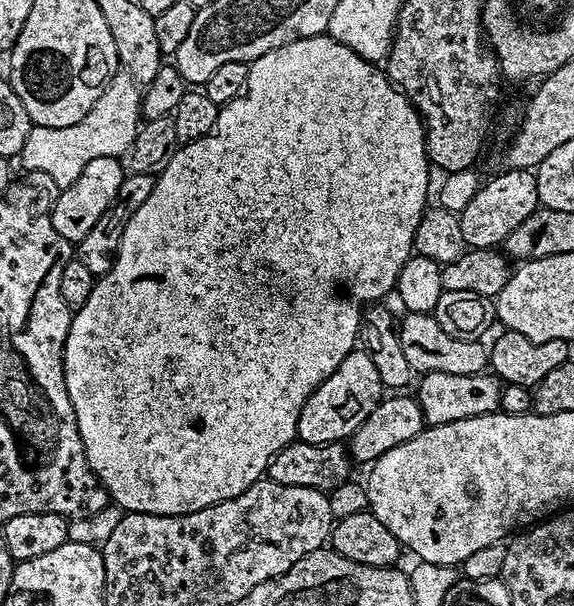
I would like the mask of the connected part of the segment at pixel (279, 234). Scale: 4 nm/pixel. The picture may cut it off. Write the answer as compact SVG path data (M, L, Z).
M327 33L306 39L296 39L279 49L271 49L271 53L263 53L263 57L254 59L249 64L245 94L235 101L224 104L218 110L217 124L213 127L212 135L204 135L199 141L178 146L171 165L167 165L167 169L163 169L160 175L156 176L151 189L151 197L147 197L147 201L143 201L143 205L139 205L139 209L135 209L135 217L131 217L131 221L127 221L127 229L123 229L123 241L117 250L115 265L106 275L98 278L97 284L91 289L91 297L87 297L87 301L73 311L71 329L67 333L67 345L65 346L67 393L71 397L71 405L75 409L75 417L79 425L79 437L83 441L87 461L97 475L97 480L109 495L110 500L120 507L122 512L138 511L152 515L195 513L199 509L207 509L211 505L222 503L231 497L239 497L239 493L243 493L252 483L256 483L268 472L269 462L275 457L275 453L279 453L279 449L283 449L287 444L297 439L299 413L303 409L307 397L311 397L313 390L327 377L331 377L331 373L335 373L335 369L339 369L339 361L343 361L343 357L347 357L350 351L354 350L363 322L361 303L375 302L376 304L383 299L389 290L396 288L397 278L403 269L403 265L414 254L415 229L419 229L419 221L430 202L430 200L428 201L429 171L431 172L431 164L425 148L425 125L421 121L421 116L413 108L408 97L389 82L389 76L380 66L368 63L345 43L335 41Z

